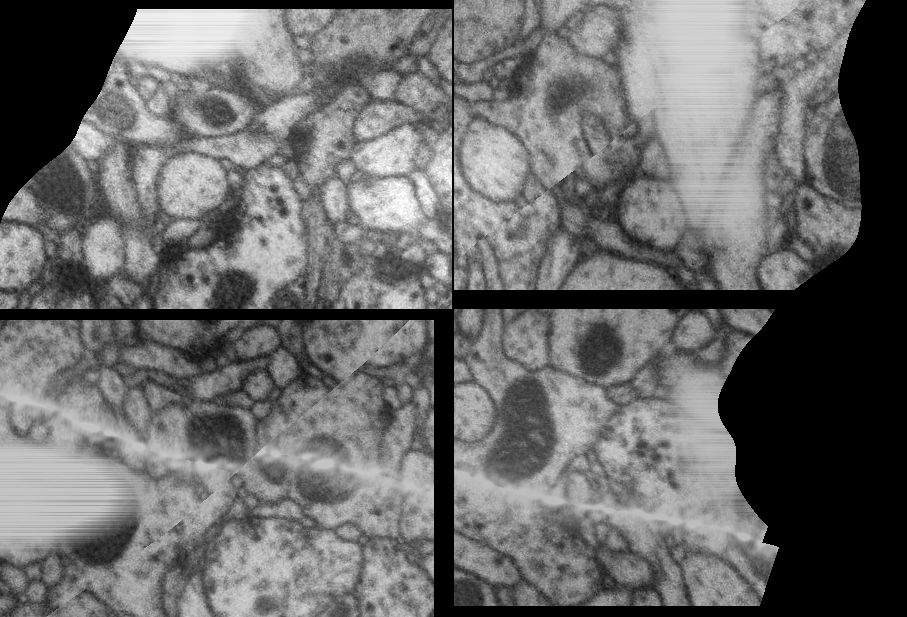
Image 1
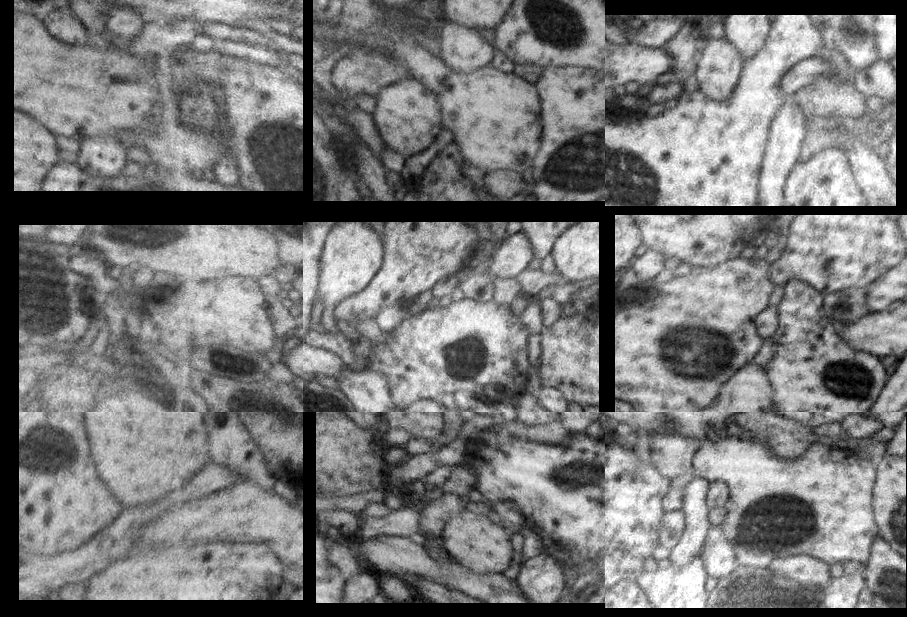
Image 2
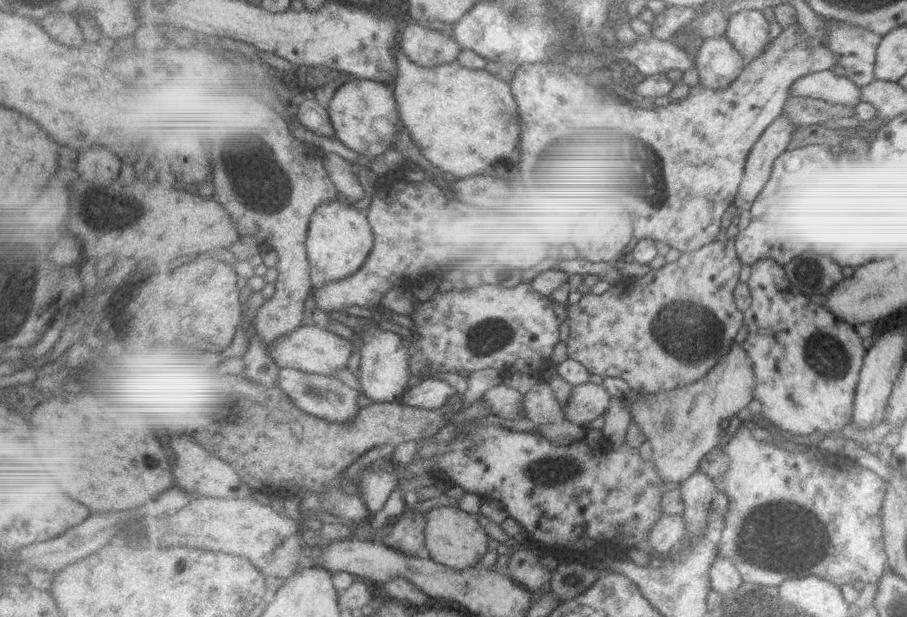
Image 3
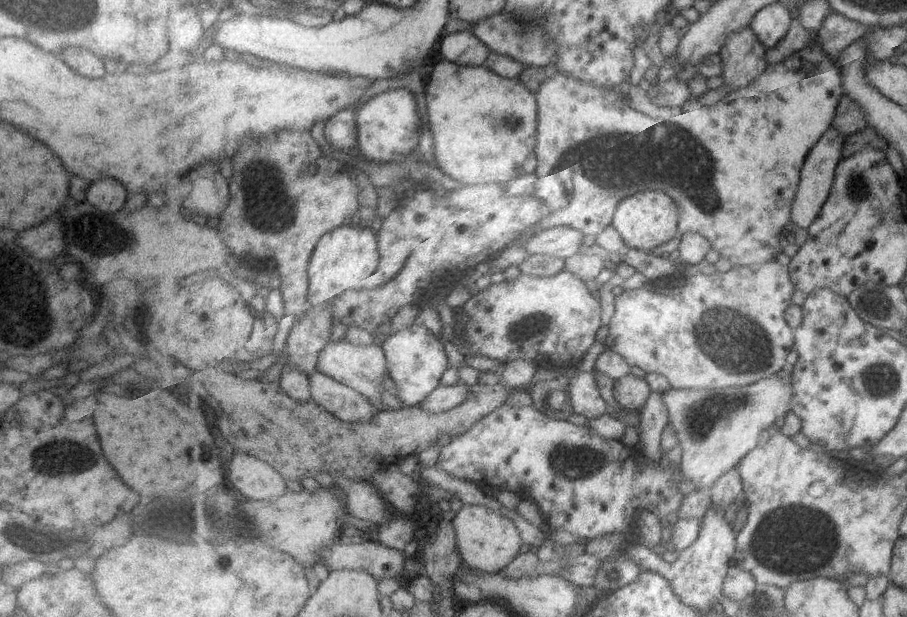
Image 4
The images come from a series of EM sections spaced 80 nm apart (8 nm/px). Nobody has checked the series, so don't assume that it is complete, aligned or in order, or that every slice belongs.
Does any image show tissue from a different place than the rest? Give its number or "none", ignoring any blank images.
none

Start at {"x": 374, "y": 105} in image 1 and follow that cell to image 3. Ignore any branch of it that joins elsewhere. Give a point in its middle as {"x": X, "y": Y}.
{"x": 322, "y": 396}

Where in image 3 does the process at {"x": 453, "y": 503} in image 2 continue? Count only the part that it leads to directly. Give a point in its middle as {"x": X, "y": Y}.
{"x": 409, "y": 535}

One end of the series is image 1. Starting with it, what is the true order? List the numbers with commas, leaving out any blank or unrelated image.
1, 4, 3, 2

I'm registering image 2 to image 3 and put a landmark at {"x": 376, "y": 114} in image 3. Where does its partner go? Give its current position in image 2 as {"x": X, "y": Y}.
{"x": 413, "y": 111}

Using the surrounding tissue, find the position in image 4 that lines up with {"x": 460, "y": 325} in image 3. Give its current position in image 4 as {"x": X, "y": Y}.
{"x": 493, "y": 318}

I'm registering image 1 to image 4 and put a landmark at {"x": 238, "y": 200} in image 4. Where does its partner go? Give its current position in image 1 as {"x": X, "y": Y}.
{"x": 583, "y": 64}

